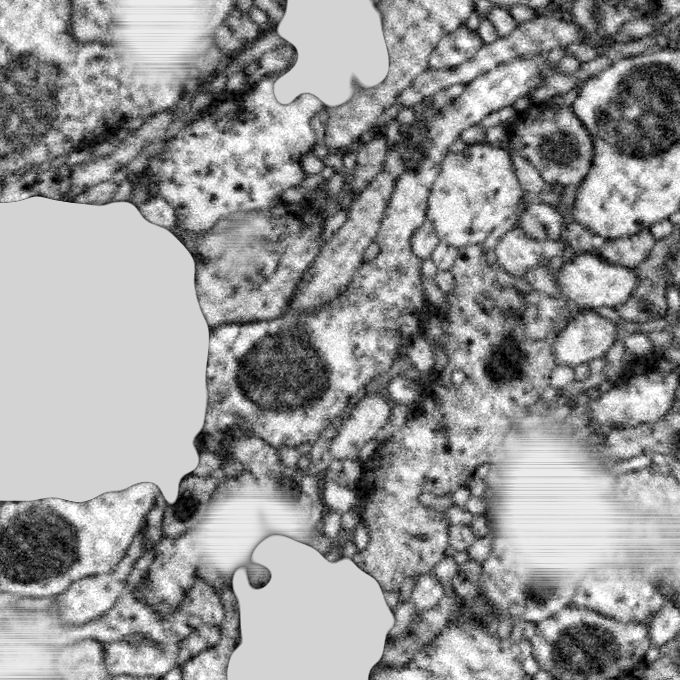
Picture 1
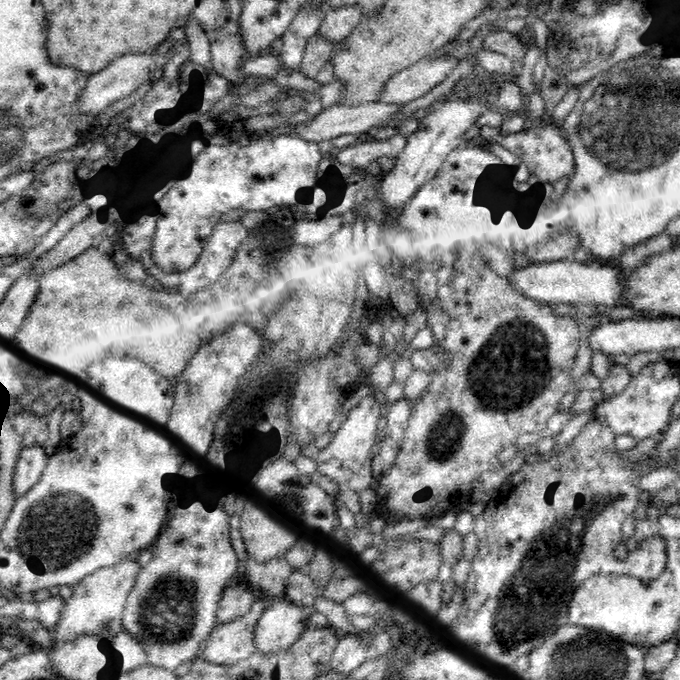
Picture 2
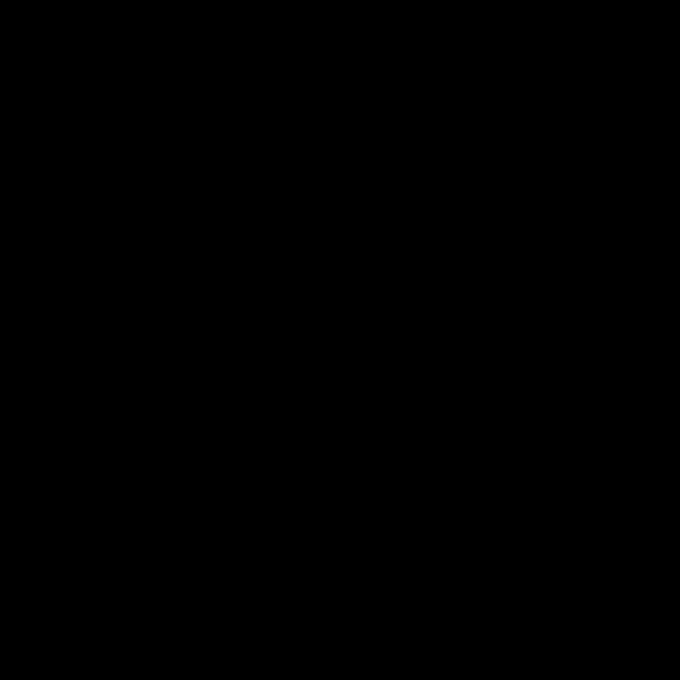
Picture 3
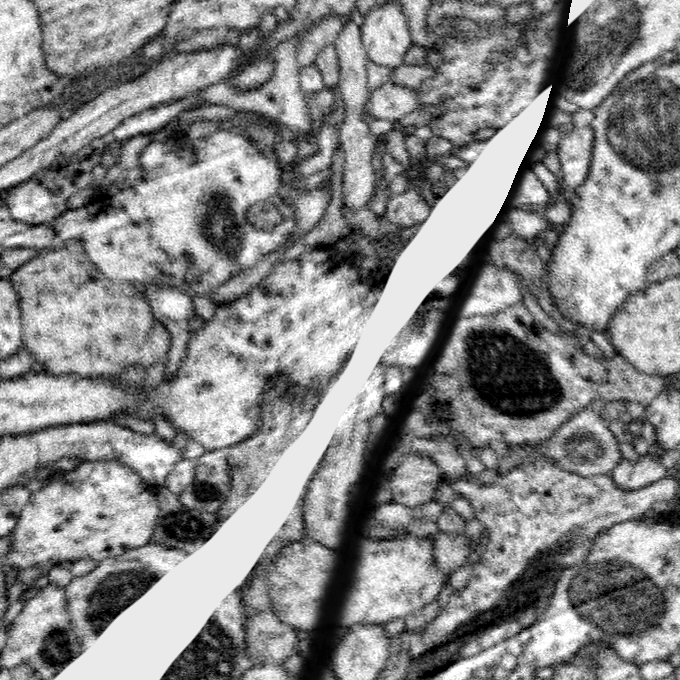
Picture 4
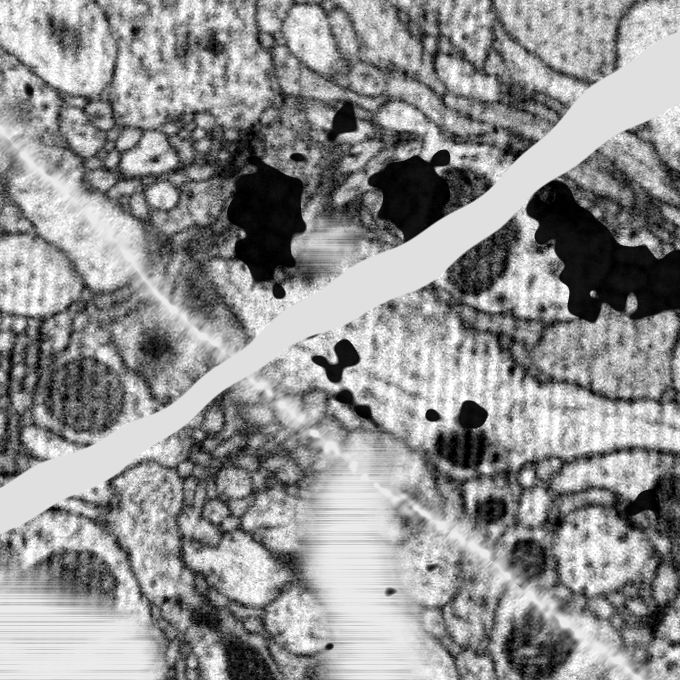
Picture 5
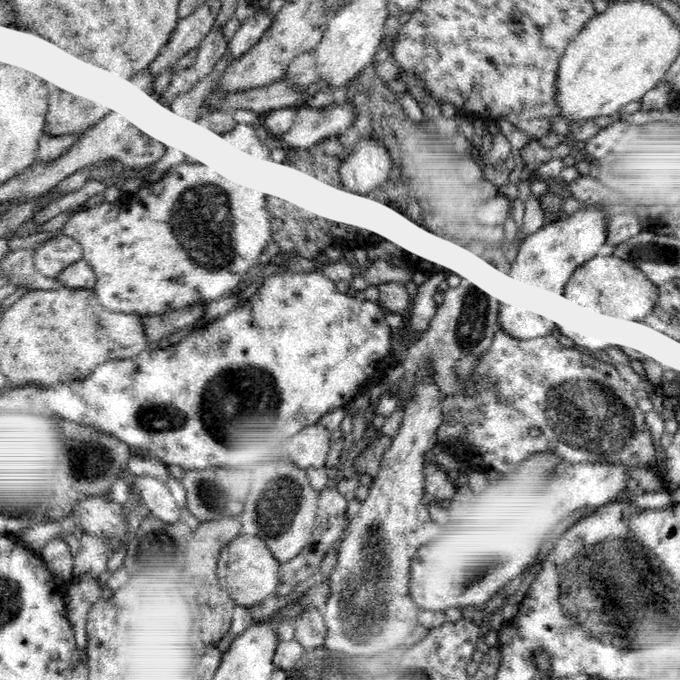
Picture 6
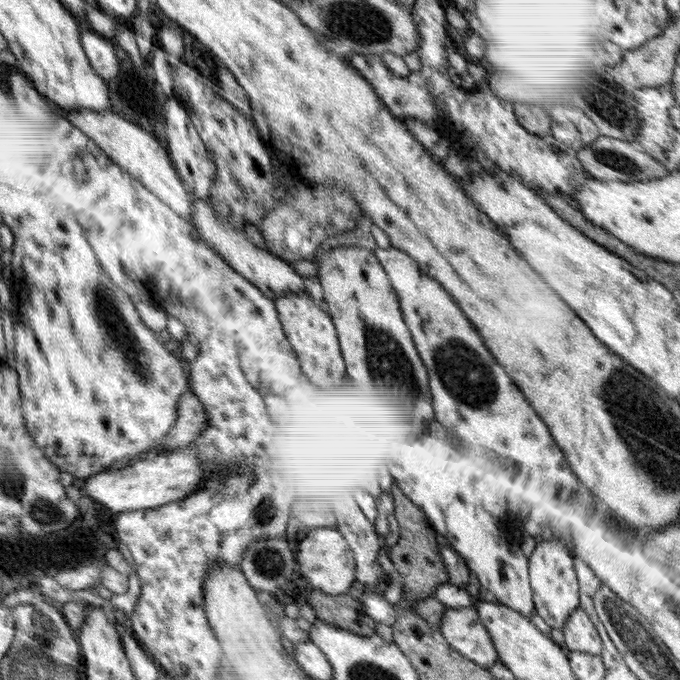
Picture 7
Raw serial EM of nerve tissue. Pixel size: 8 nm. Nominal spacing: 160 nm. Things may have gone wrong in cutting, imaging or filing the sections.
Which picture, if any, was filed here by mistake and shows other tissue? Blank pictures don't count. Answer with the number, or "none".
7

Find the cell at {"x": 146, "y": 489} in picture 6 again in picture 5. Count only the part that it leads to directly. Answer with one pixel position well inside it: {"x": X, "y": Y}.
{"x": 532, "y": 507}

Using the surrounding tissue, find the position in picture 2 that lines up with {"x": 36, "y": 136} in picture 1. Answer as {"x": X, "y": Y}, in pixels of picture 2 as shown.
{"x": 18, "y": 151}

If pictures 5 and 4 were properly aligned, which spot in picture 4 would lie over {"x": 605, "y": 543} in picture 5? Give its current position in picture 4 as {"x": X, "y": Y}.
{"x": 91, "y": 507}

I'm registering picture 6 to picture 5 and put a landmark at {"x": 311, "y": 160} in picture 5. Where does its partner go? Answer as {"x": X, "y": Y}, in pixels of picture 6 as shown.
{"x": 368, "y": 154}

